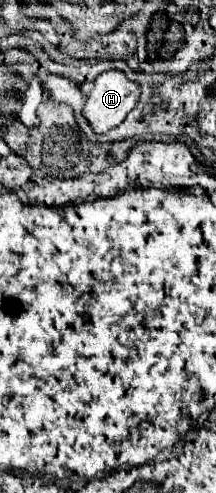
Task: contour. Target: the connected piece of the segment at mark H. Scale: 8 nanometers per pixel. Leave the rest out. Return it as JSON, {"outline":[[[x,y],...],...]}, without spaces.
{"outline":[[[110,69],[96,77],[82,113],[96,133],[106,133],[126,119],[138,103],[138,95],[138,83],[130,81],[124,71]]]}

